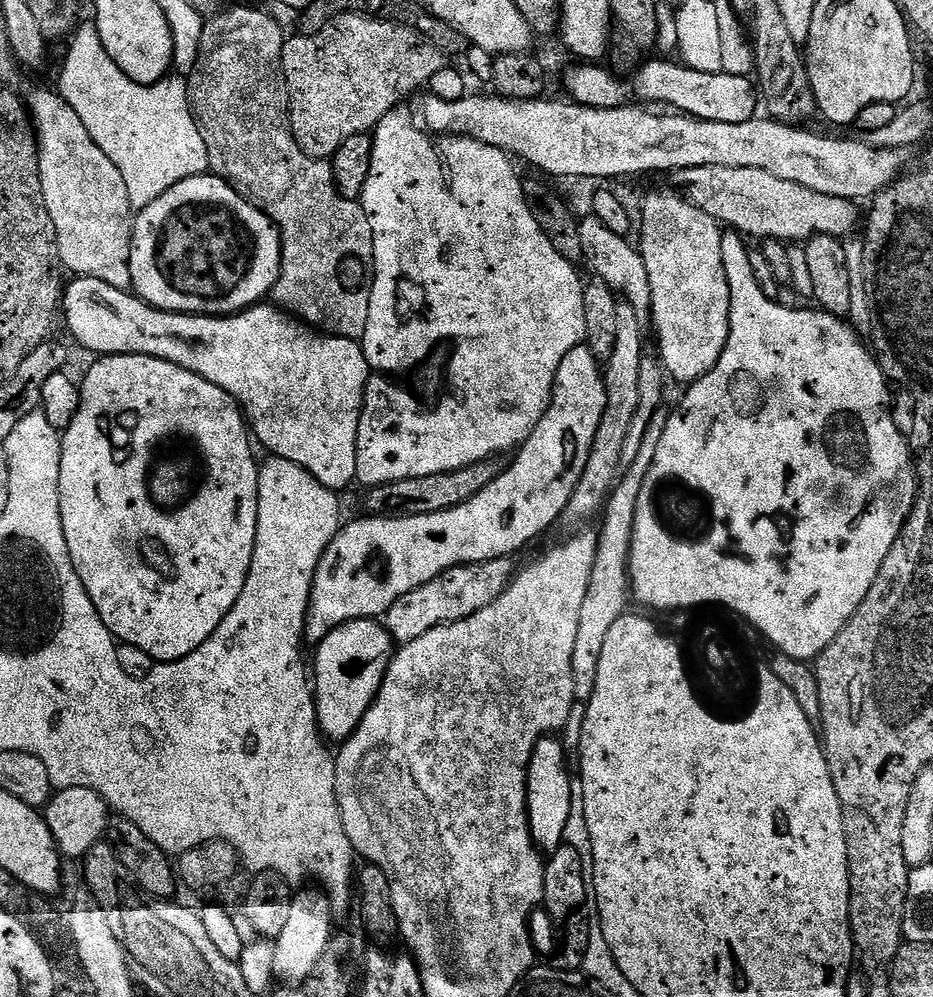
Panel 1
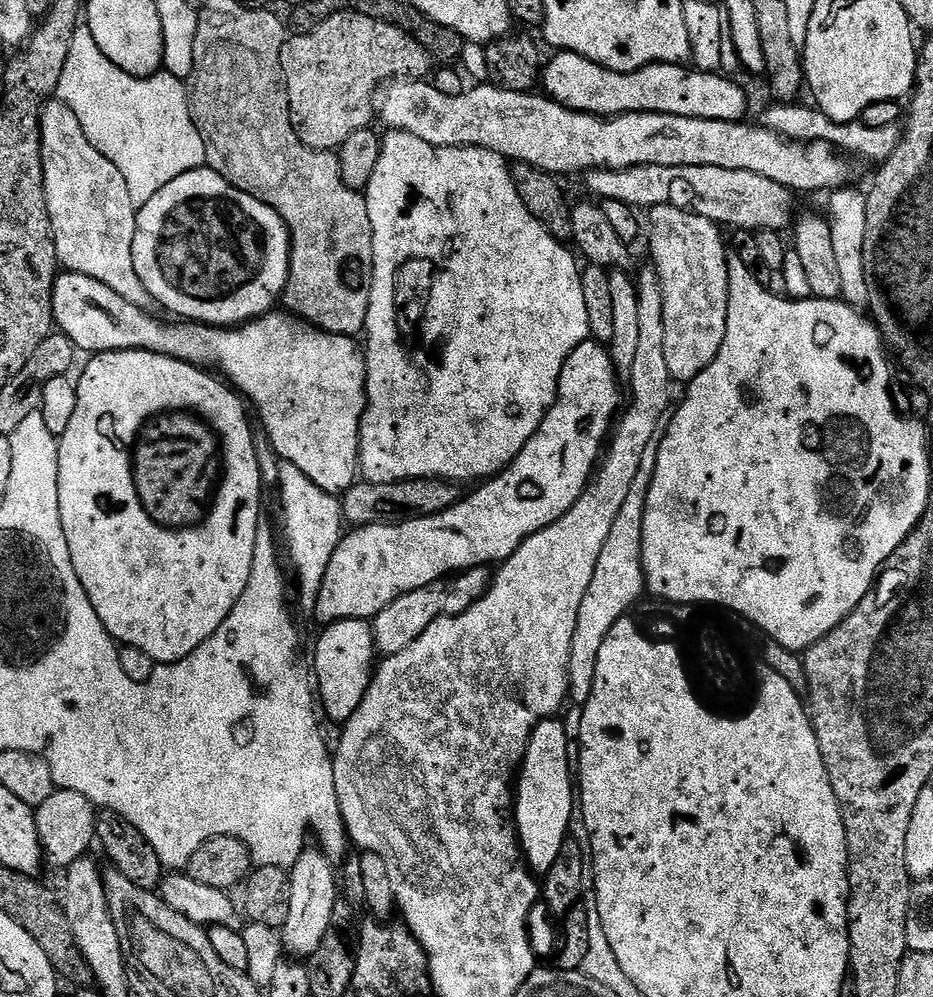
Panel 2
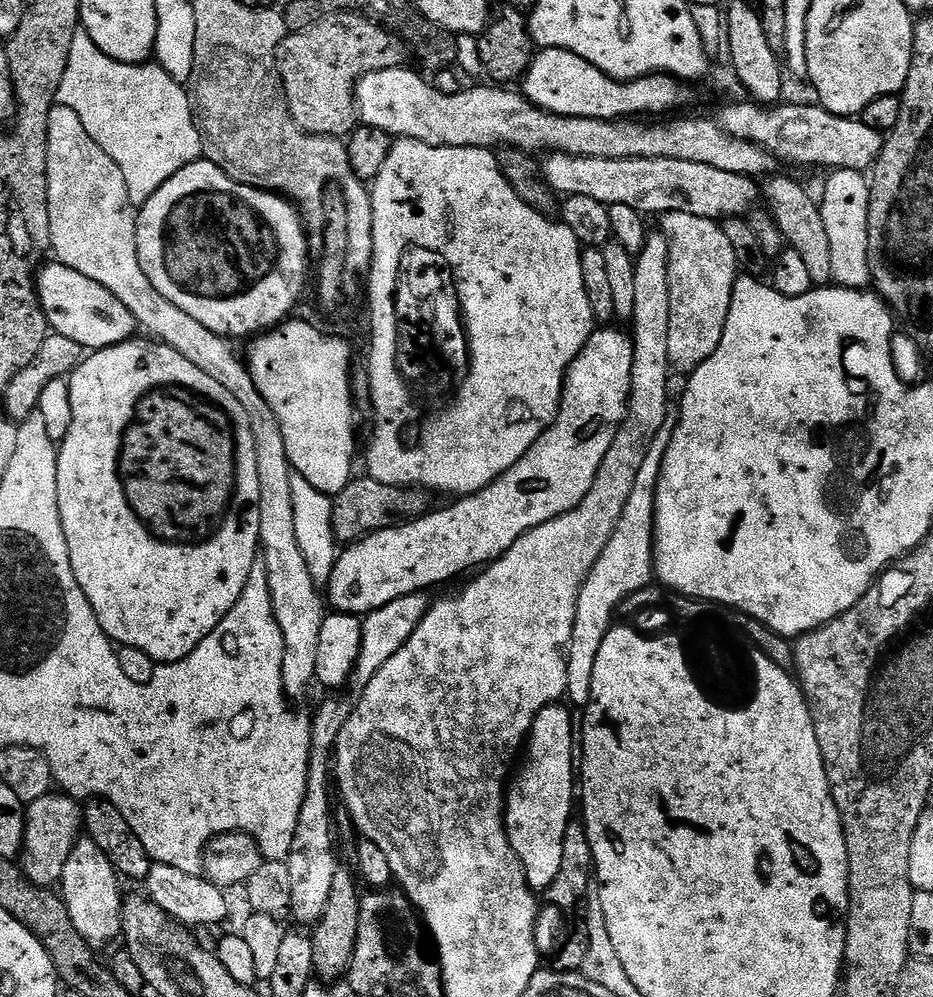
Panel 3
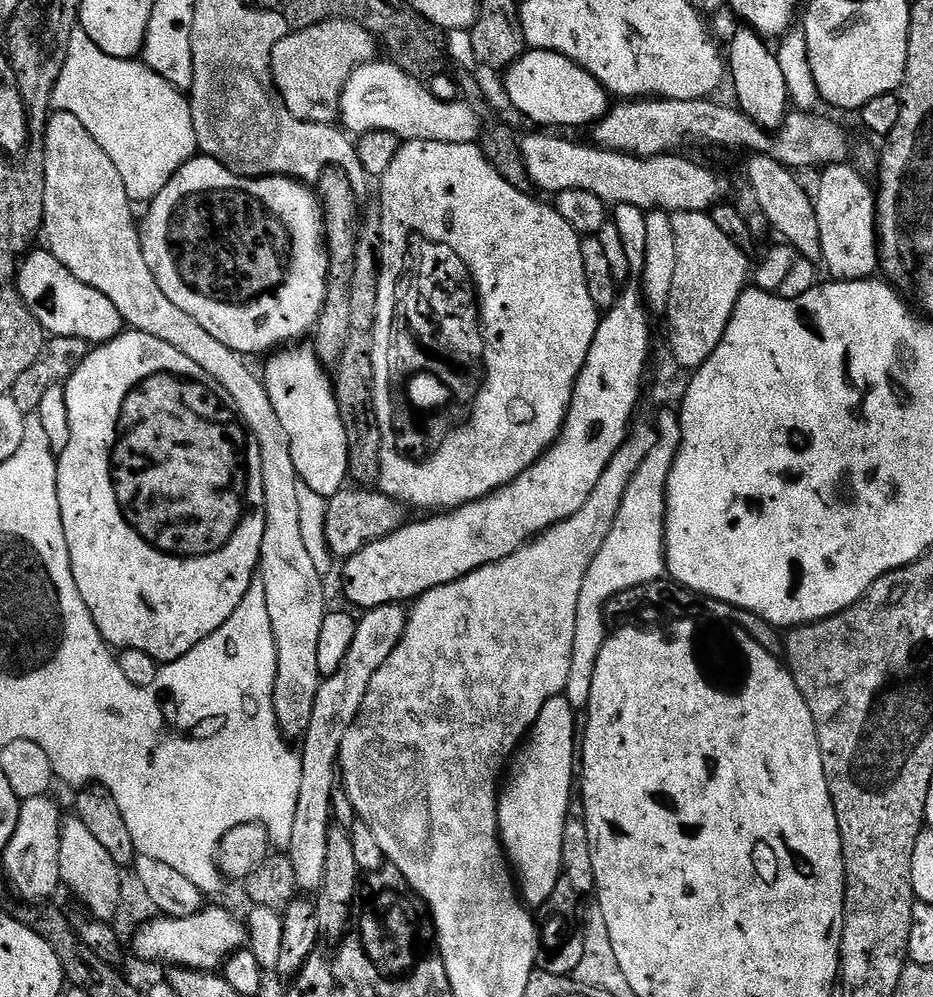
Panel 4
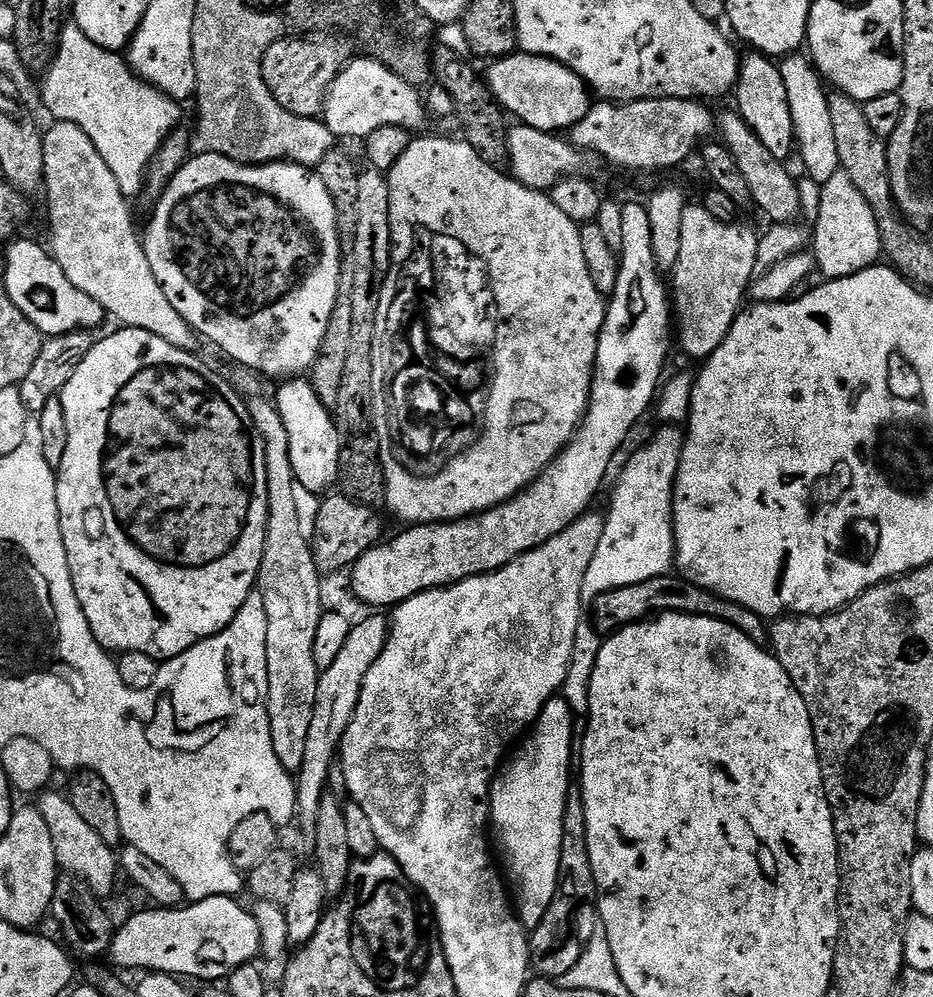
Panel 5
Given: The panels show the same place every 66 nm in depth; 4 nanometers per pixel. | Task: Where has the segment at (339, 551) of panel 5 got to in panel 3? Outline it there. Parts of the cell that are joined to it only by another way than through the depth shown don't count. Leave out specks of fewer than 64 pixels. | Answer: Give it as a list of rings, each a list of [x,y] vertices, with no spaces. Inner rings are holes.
[[[354,478],[332,501],[332,529],[337,541],[347,546],[355,544],[369,532],[381,532],[384,528],[396,528],[413,520],[420,520],[430,511],[427,491],[419,487],[399,488],[380,484],[371,478]]]

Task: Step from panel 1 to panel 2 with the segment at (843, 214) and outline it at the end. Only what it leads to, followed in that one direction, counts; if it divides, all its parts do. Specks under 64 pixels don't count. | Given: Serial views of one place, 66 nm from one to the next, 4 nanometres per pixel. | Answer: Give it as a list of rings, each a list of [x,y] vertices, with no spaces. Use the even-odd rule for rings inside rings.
[[[634,166],[626,170],[606,170],[597,168],[583,177],[584,184],[593,192],[597,201],[613,200],[630,206],[633,210],[651,210],[654,206],[674,206],[678,210],[697,212],[710,223],[725,229],[741,232],[779,232],[793,223],[792,200],[794,194],[789,188],[762,178],[762,174],[750,174],[750,170],[722,170],[722,166]]]

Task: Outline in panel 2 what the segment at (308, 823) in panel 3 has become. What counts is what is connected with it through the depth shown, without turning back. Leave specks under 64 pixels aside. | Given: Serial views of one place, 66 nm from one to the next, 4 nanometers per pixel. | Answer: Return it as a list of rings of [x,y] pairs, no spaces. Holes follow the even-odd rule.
[[[487,567],[469,568],[466,572],[458,572],[450,576],[443,576],[438,582],[430,582],[430,586],[410,590],[410,594],[402,594],[386,610],[373,616],[370,623],[372,633],[376,639],[376,651],[381,657],[387,658],[406,650],[414,638],[422,638],[422,630],[430,626],[440,616],[457,616],[462,614],[478,598],[482,598],[492,583],[493,573]],[[305,847],[298,862],[294,862],[288,872],[288,889],[290,914],[286,914],[282,929],[283,947],[293,957],[307,958],[314,950],[318,950],[322,938],[326,936],[328,929],[333,927],[332,915],[338,903],[338,872],[333,861],[329,860],[319,847]]]

